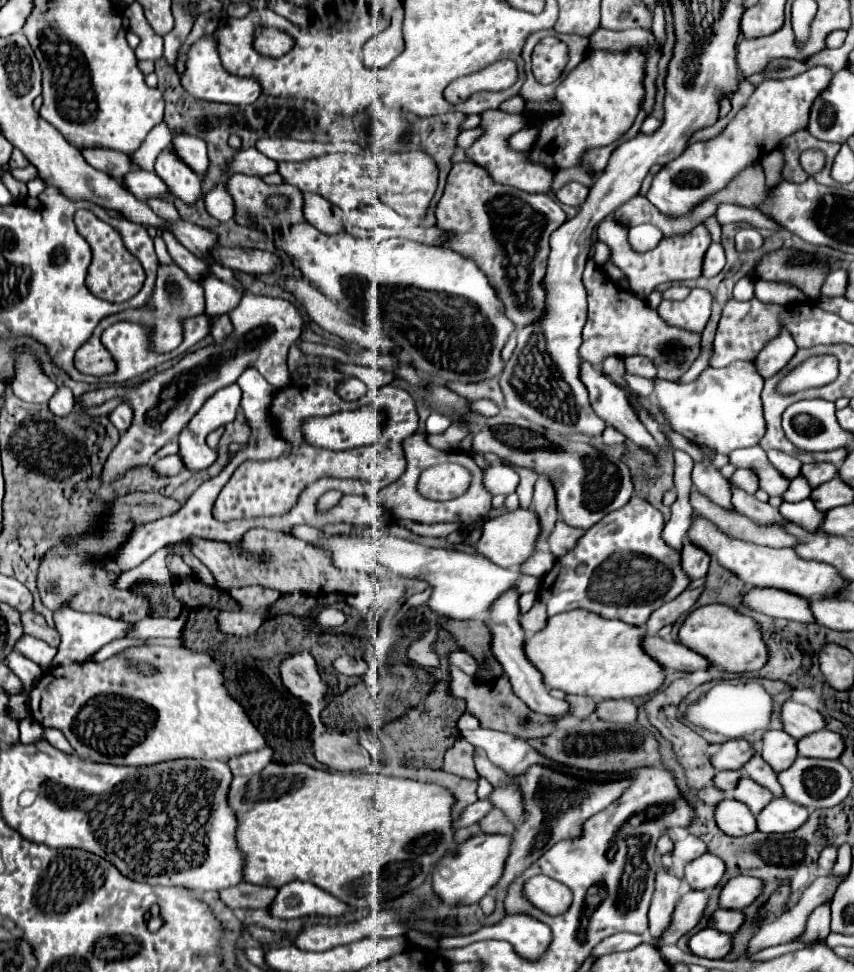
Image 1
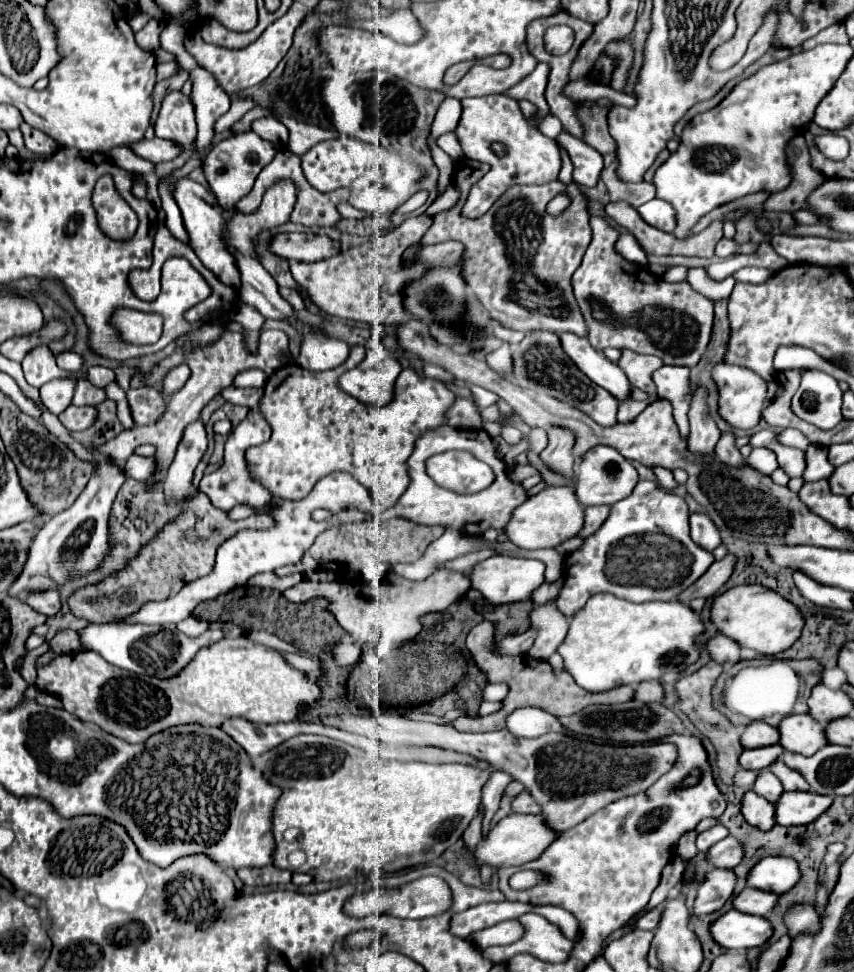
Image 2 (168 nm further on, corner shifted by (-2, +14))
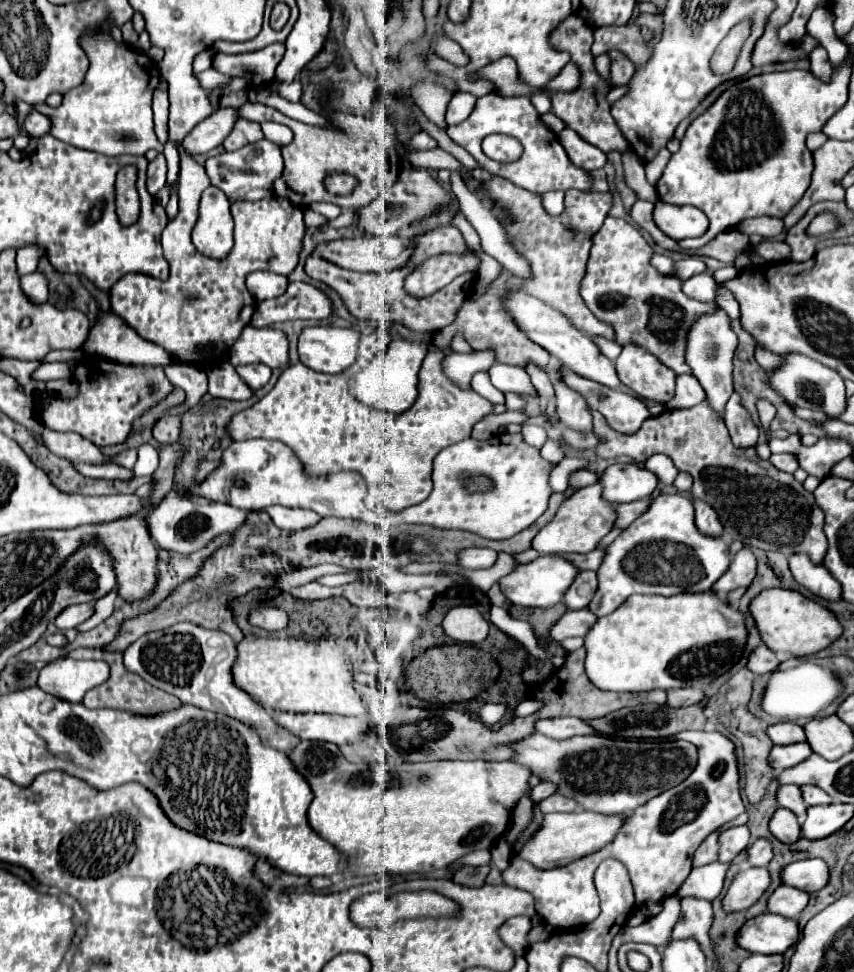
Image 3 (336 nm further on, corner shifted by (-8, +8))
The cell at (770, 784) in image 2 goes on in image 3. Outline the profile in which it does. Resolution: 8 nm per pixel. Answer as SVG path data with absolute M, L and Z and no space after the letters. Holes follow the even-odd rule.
M786 784L786 786L782 786L780 790L778 790L778 804L782 806L782 808L788 808L788 810L792 810L798 818L800 818L800 824L804 822L804 818L806 818L806 802L804 802L804 798L802 798L802 790L800 790L800 786L794 786L794 784Z

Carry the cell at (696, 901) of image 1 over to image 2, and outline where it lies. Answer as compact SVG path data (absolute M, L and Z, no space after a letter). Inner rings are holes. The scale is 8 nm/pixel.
M712 868L706 872L706 878L698 886L698 894L692 906L692 916L704 916L714 910L720 910L724 902L732 896L736 884L736 876L732 870Z

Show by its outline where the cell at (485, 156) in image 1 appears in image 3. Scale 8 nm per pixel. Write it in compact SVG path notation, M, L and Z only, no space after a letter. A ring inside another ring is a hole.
M498 92L494 94L486 94L482 98L478 98L474 112L456 126L448 126L446 134L462 148L466 148L480 164L482 168L486 168L488 172L492 172L494 176L502 176L506 180L510 180L512 184L530 190L530 192L548 192L548 190L568 190L568 188L580 188L580 190L590 190L592 186L592 176L590 172L574 166L564 150L564 146L560 144L560 140L550 138L550 130L546 128L546 124L540 120L540 114L536 112L534 104L530 98L524 96L516 96L516 98L504 98ZM492 132L500 132L500 134L508 134L520 140L520 144L524 146L522 156L516 162L510 162L508 166L500 166L498 162L490 160L482 148L480 148L480 136L492 134Z

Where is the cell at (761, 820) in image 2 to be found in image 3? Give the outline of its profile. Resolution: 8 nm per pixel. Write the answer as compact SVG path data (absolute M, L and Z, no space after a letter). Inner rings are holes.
M778 808L776 810L776 814L770 820L770 832L780 842L786 842L786 844L794 844L802 836L802 830L800 830L796 814L792 814L786 808Z

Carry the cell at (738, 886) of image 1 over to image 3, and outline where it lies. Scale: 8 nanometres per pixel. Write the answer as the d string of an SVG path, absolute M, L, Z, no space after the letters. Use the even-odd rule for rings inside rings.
M800 860L784 868L784 884L796 886L804 892L822 890L828 884L828 864L824 860Z

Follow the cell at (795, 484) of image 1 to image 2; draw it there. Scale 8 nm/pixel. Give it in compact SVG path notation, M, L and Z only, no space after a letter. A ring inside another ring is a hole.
M810 444L806 450L806 468L802 474L804 482L828 478L830 472L834 472L834 466L826 460L826 448L818 448L818 446Z

